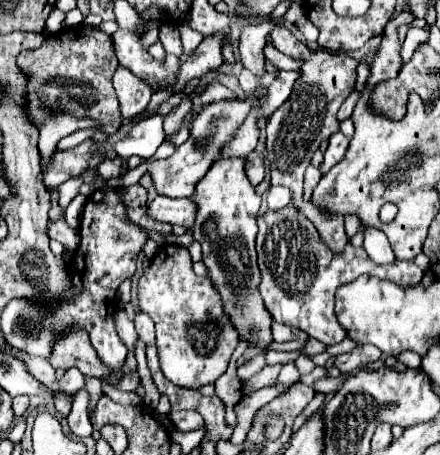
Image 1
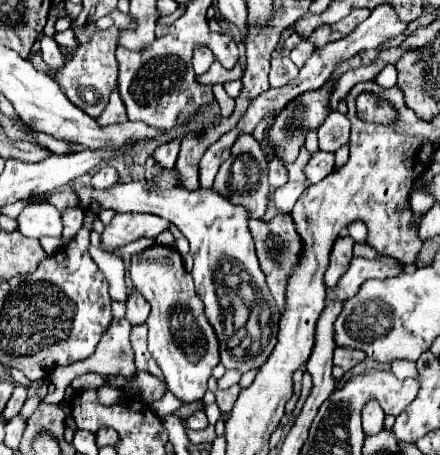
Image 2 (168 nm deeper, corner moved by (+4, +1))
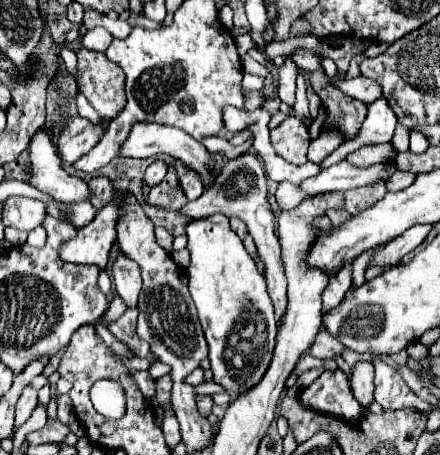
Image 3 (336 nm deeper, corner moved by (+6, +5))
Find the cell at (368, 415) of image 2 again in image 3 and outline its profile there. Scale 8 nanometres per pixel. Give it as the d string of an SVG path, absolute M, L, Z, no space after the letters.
M358 361L348 375L350 391L362 407L368 407L374 401L372 379L374 379L374 367L370 361Z

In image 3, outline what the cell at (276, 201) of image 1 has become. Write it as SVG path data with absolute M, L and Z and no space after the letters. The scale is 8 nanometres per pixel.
M342 161L338 165L332 165L320 171L316 177L312 177L310 181L304 181L300 187L308 191L310 195L348 191L348 189L356 189L368 183L372 185L378 179L388 181L394 171L396 171L394 165L372 165L372 167L360 169L360 167L350 165L348 161Z

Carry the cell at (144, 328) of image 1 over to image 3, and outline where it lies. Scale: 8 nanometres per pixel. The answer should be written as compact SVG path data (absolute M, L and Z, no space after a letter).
M122 253L112 263L112 283L114 283L116 293L124 299L124 303L128 307L136 307L136 301L142 289L140 269L132 259L128 259Z

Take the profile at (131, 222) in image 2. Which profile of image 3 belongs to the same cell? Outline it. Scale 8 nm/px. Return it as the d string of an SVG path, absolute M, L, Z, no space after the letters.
M114 205L102 207L92 223L78 229L76 237L66 241L58 257L66 263L74 265L96 265L98 269L104 269L108 263L110 245L114 243L114 225L118 221L118 209Z

